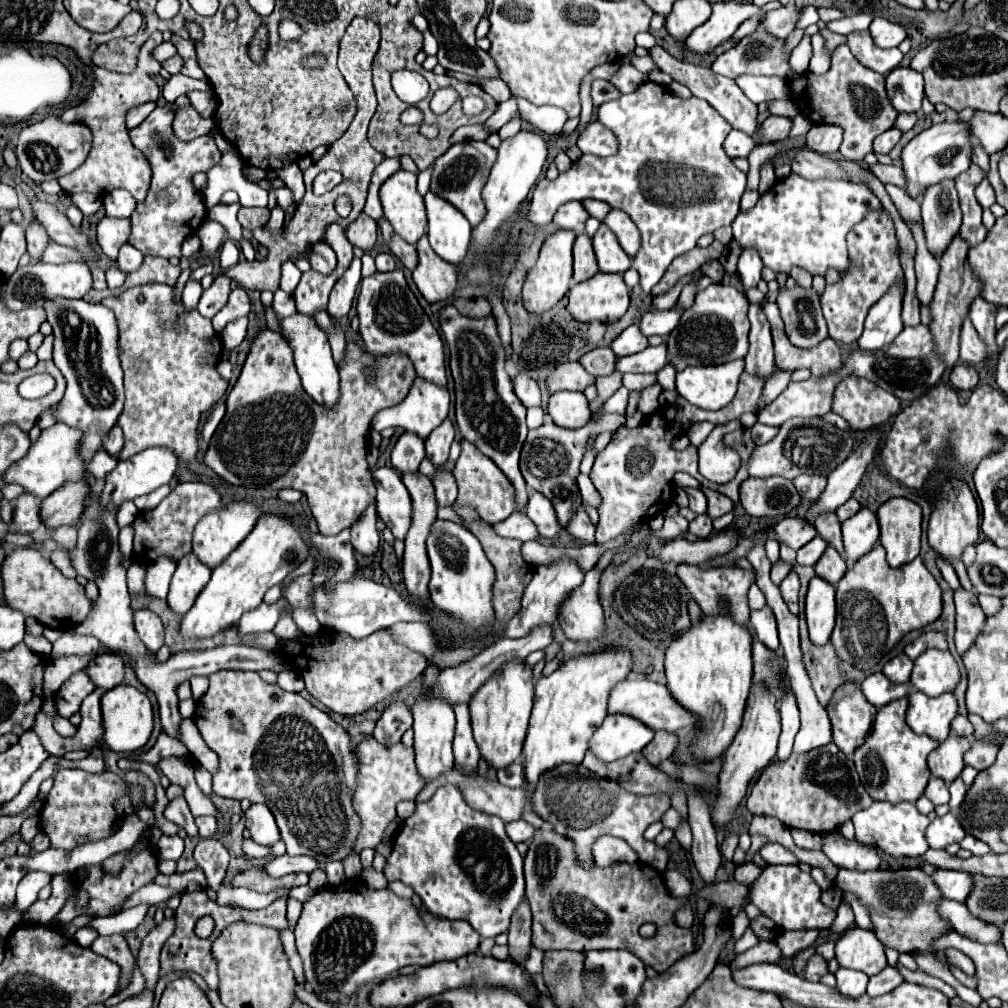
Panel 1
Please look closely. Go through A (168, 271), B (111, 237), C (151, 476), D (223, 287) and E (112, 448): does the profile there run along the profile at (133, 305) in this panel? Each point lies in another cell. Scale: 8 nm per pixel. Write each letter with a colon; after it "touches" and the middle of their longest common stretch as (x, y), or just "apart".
A: touches (147, 283)
B: apart
C: touches (150, 447)
D: touches (202, 315)
E: touches (123, 439)

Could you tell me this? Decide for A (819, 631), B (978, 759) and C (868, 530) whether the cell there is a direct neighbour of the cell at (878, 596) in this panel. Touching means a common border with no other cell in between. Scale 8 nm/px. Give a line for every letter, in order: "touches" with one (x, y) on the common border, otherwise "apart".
A: touches (835, 614)
B: apart
C: touches (864, 555)

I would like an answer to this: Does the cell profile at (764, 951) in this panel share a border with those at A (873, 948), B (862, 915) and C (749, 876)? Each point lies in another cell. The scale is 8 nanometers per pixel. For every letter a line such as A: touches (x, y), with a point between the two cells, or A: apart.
A: apart
B: apart
C: apart

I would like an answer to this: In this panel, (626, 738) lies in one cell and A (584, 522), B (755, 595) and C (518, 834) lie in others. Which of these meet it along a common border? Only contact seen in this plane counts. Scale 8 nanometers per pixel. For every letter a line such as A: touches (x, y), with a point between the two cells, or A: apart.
A: apart
B: apart
C: apart

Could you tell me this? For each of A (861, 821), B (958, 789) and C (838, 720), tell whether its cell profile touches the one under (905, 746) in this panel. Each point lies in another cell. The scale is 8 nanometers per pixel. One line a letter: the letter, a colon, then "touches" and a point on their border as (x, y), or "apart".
A: touches (894, 803)
B: apart
C: touches (868, 735)

